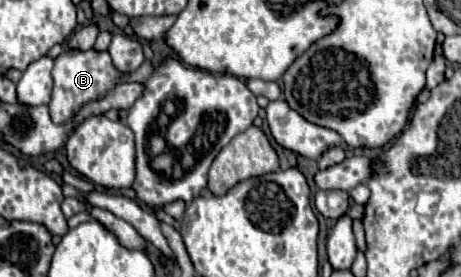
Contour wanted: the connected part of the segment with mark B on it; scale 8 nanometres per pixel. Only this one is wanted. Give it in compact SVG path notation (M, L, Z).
M65 49L55 59L53 79L55 79L55 87L51 93L49 115L51 115L53 123L63 125L65 121L73 119L73 113L77 113L77 109L81 109L81 105L87 105L89 101L97 101L97 97L105 97L105 93L109 89L115 89L115 85L121 83L123 73L113 67L109 51Z

